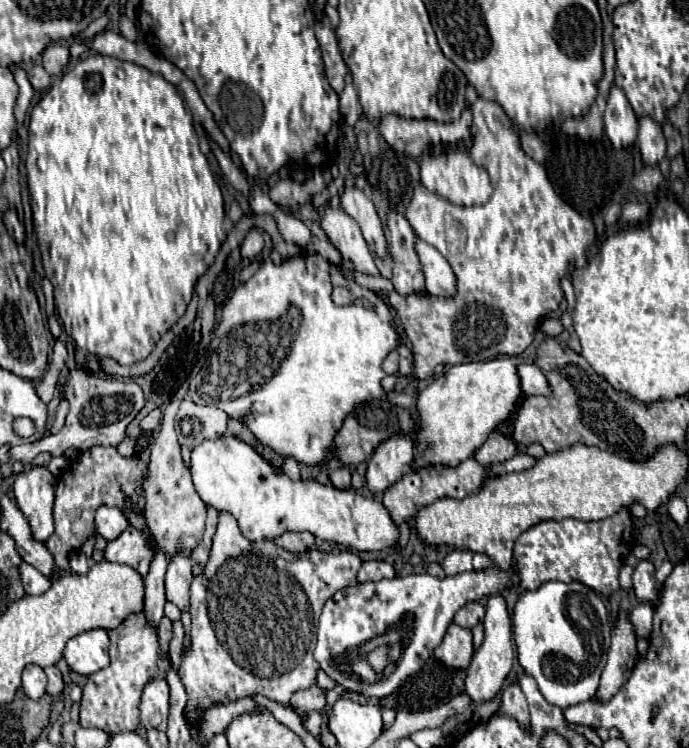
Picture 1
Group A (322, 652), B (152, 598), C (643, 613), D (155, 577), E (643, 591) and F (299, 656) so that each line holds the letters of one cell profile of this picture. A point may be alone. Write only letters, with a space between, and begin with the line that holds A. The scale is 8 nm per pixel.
A
B D
C
E
F

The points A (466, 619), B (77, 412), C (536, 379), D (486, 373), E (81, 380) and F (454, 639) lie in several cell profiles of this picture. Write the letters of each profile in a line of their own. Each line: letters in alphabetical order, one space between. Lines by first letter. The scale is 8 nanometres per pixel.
A
B E
C
D
F

